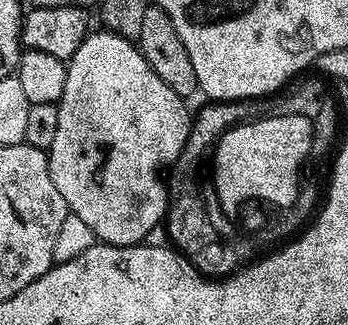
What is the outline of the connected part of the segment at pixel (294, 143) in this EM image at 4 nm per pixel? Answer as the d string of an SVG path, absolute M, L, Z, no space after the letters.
M271 115L263 120L238 124L222 133L213 154L211 179L217 192L220 211L225 213L237 200L241 200L241 188L245 196L256 202L260 196L269 196L269 203L277 200L277 210L292 206L297 189L303 183L301 167L311 156L313 121L307 117L279 117Z

